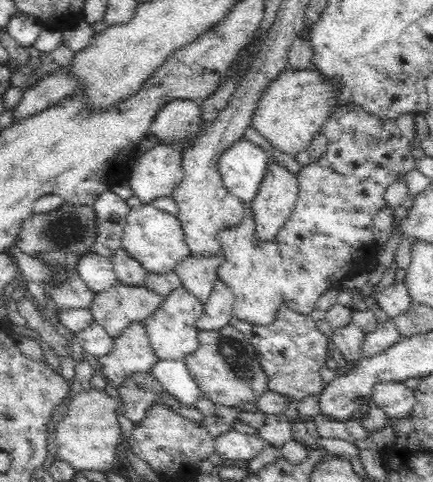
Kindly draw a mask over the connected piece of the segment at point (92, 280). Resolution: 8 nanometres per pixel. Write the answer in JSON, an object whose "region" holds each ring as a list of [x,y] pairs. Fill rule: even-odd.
{"region":[[[90,252],[77,262],[78,275],[95,293],[104,292],[117,280],[109,258]]]}

